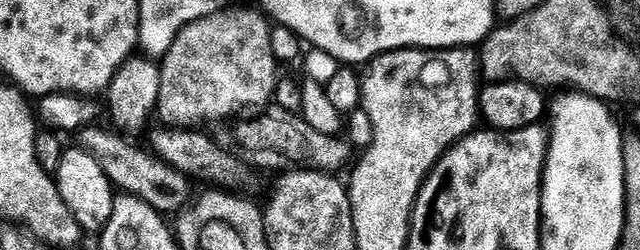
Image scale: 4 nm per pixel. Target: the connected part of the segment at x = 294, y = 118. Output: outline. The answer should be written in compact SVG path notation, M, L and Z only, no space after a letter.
M270 106L255 116L258 116L255 120L241 121L243 122L242 148L250 155L251 165L259 164L262 168L278 168L277 170L285 169L287 166L297 166L302 170L311 168L316 172L334 174L339 171L337 168L351 163L352 145L349 139L341 135L329 136L320 134L320 130L312 130L312 126L308 126L306 119L297 112Z

